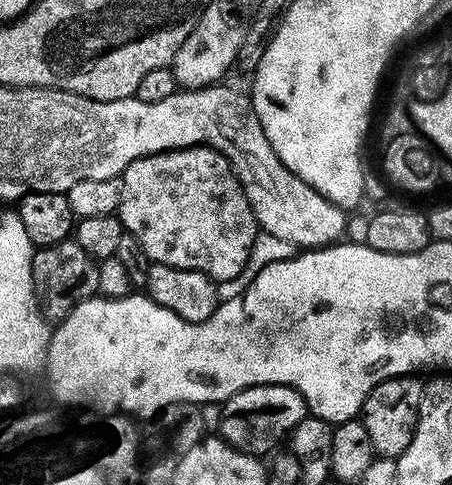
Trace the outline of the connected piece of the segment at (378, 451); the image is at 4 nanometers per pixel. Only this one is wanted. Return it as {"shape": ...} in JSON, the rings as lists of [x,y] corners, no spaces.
{"shape":[[[392,373],[374,382],[360,400],[354,414],[354,424],[366,439],[366,447],[373,461],[403,462],[416,434],[416,424],[420,421],[420,398],[424,396],[425,386],[425,382],[420,380],[414,373]]]}

